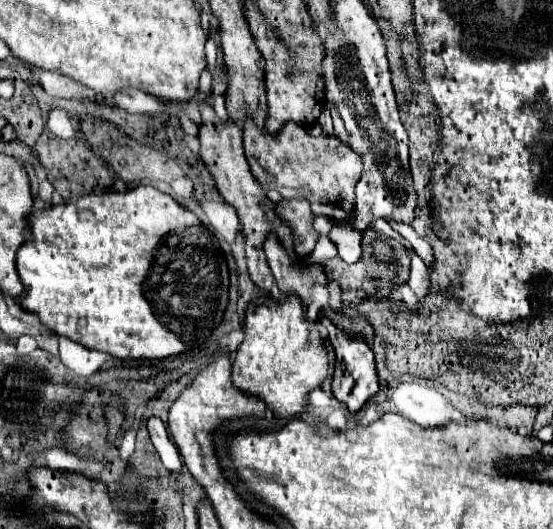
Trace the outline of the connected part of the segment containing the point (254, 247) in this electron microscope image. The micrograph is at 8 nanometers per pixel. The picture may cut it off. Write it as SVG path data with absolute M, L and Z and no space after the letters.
M208 102L200 104L200 114L202 114L202 126L200 126L200 134L198 134L200 158L204 160L206 168L214 176L216 188L222 194L222 198L230 206L234 206L236 212L238 212L238 218L240 218L240 224L242 224L242 232L246 236L246 258L248 258L248 272L250 272L252 282L268 292L270 286L272 286L272 274L270 274L270 268L266 264L266 258L264 258L264 252L262 252L262 244L264 244L266 236L270 232L274 232L278 238L282 238L282 246L286 250L294 252L290 230L274 214L274 204L268 200L268 196L266 196L264 188L260 186L260 182L250 174L250 166L246 162L244 148L242 148L242 130L236 124L232 124L230 118L226 122L222 122Z

